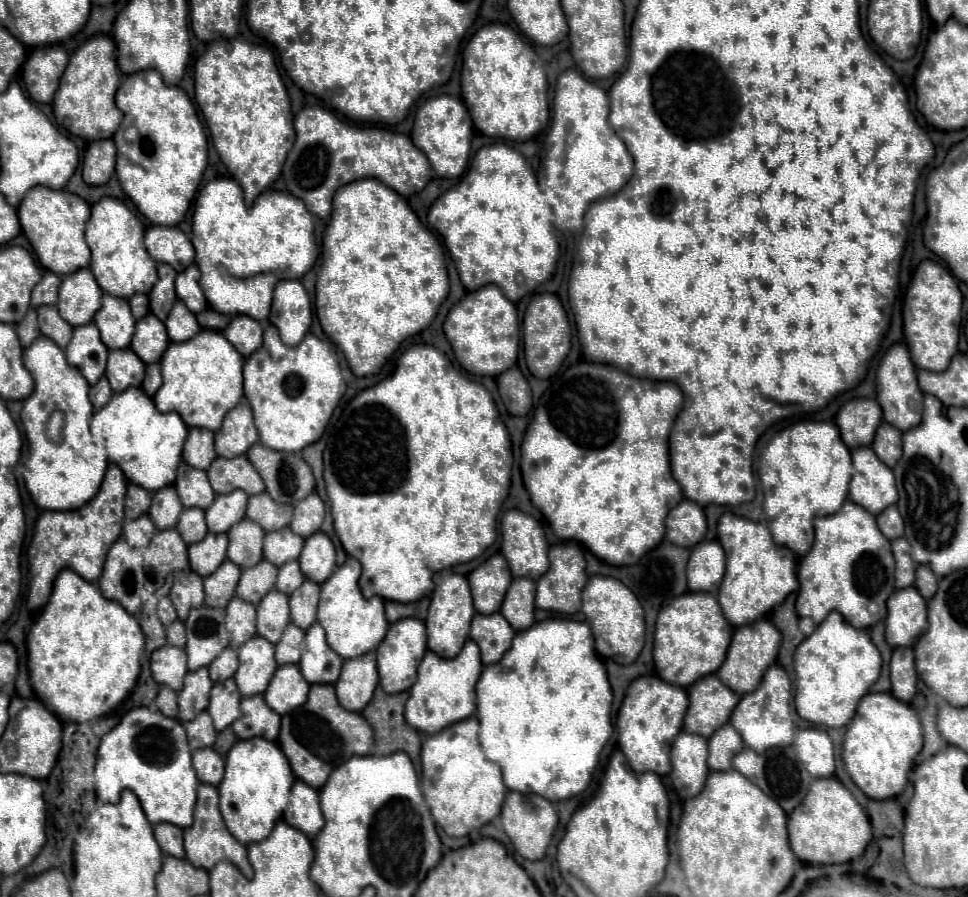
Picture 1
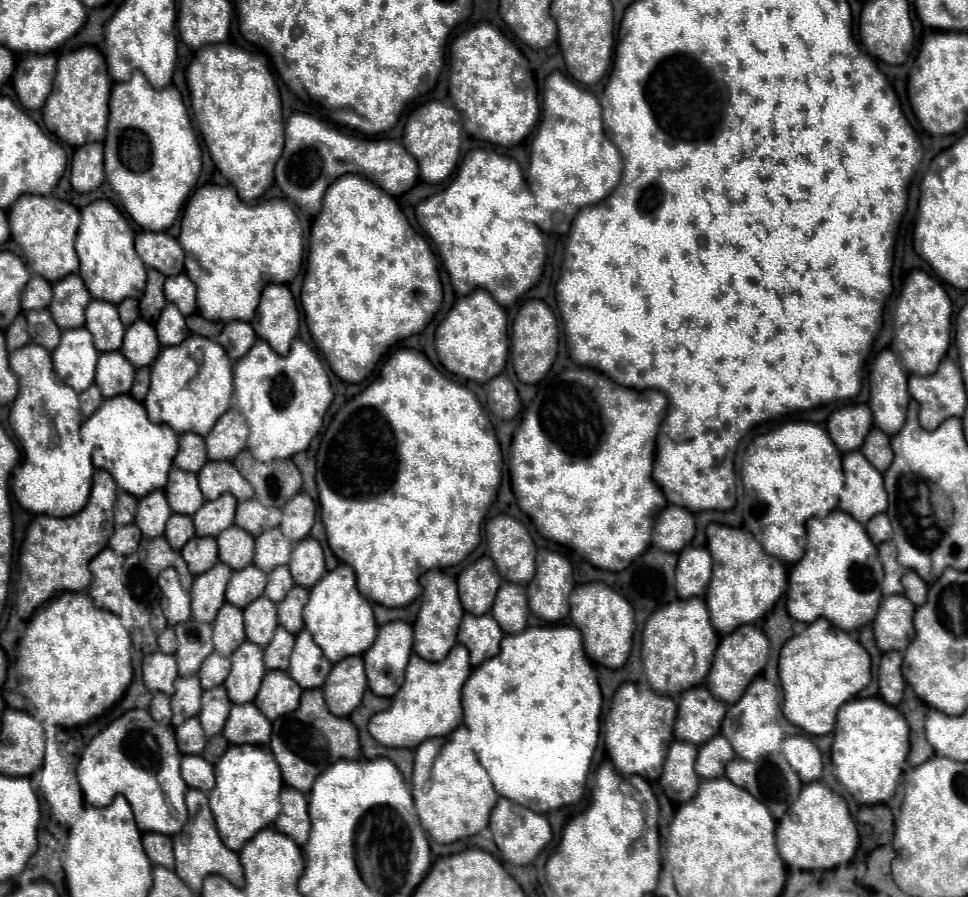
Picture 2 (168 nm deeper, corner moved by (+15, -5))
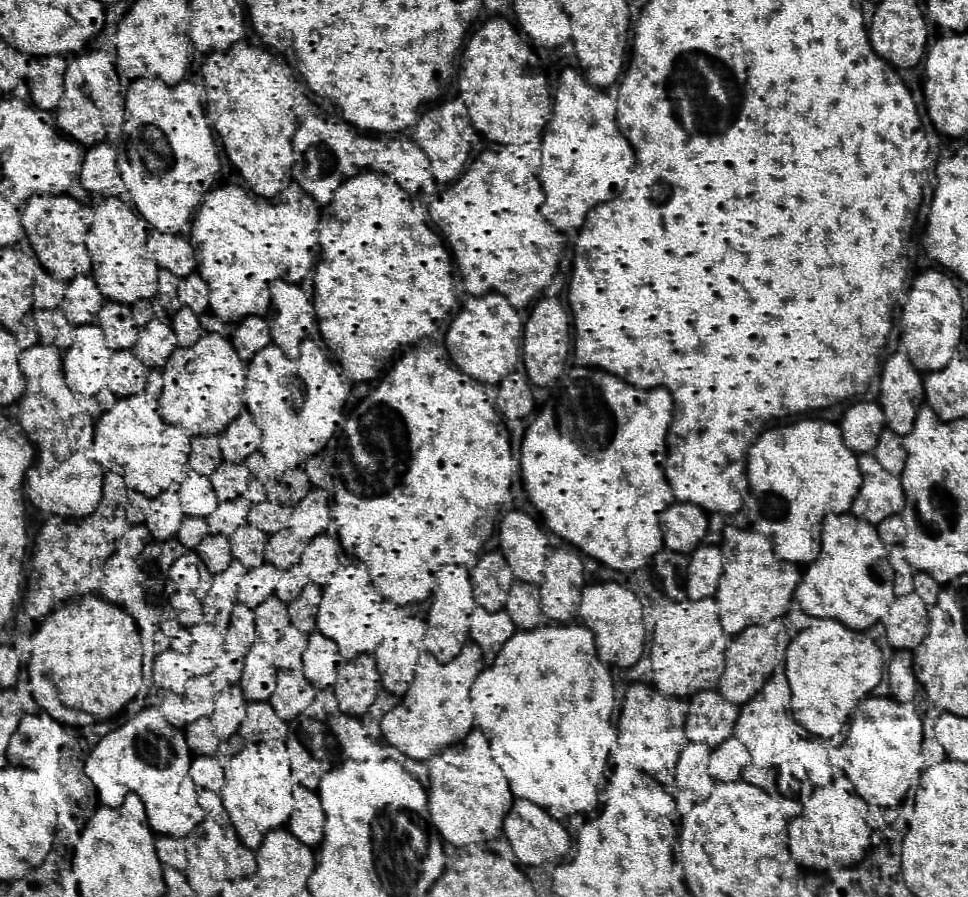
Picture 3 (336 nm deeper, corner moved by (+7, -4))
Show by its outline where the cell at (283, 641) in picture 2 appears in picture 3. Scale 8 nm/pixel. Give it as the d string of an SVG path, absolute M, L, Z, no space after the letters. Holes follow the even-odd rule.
M288 624L282 638L272 646L272 658L278 670L300 668L302 654L308 648L308 636L298 628Z

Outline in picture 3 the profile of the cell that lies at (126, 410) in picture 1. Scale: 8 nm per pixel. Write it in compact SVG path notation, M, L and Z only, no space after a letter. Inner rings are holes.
M132 394L128 398L118 398L114 406L96 420L96 434L104 438L112 460L122 466L126 486L146 496L156 496L180 484L188 456L188 442L178 446L166 438L158 410L160 404L156 400L146 398L144 394Z

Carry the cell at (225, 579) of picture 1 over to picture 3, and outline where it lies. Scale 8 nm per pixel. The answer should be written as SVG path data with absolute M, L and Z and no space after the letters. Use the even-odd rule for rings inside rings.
M232 560L228 564L228 570L212 576L210 594L216 598L218 618L216 618L216 610L210 610L208 622L212 624L216 620L214 622L216 628L222 628L226 624L228 614L230 614L230 608L238 600L238 588L240 588L240 582L244 580L244 576L246 576L246 570L244 570L244 566L238 560Z

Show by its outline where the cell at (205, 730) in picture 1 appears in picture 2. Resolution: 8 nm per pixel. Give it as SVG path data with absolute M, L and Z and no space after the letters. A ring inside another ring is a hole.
M192 717L192 719L186 719L180 727L174 729L174 735L176 735L176 743L178 743L178 749L188 755L188 753L196 753L200 755L204 745L206 745L206 737L204 737L204 731L200 727L200 721L198 717Z

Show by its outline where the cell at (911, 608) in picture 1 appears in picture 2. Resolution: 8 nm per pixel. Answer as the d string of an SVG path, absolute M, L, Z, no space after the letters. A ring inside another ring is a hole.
M904 595L884 597L874 619L874 639L880 651L904 651L914 637L914 605Z

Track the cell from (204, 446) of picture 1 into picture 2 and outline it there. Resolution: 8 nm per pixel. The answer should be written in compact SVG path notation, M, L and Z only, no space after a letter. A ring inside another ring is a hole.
M184 433L178 439L180 439L180 449L174 457L174 465L182 471L198 473L200 467L208 461L204 439L200 435L192 435L192 433Z

